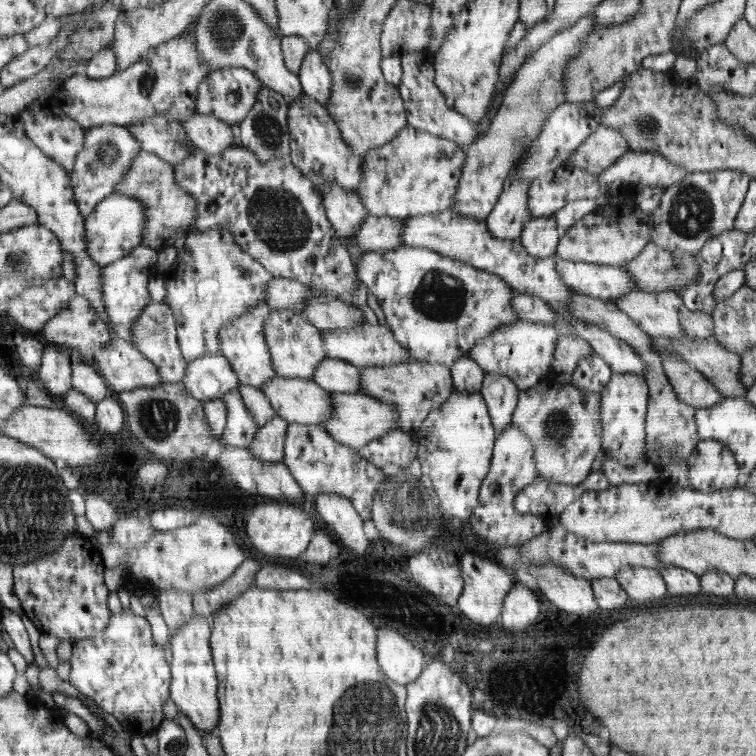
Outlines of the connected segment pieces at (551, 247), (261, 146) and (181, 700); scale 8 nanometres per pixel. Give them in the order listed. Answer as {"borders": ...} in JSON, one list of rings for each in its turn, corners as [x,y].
{"borders":[[[[550,217],[533,218],[525,225],[519,240],[525,246],[530,256],[548,258],[557,252],[562,235],[558,230],[556,220]]],[[[262,85],[256,103],[244,118],[244,121],[238,124],[238,135],[240,137],[240,147],[248,147],[251,152],[259,157],[259,160],[265,164],[268,160],[274,158],[288,159],[290,153],[290,136],[288,128],[288,107],[289,101],[284,95]]],[[[201,614],[190,616],[190,622],[184,624],[178,633],[171,634],[169,641],[171,652],[168,664],[172,668],[172,686],[169,697],[176,703],[180,713],[184,714],[202,735],[216,730],[221,722],[221,704],[217,692],[220,679],[217,677],[216,662],[213,661],[213,648],[210,648],[210,626]]]]}

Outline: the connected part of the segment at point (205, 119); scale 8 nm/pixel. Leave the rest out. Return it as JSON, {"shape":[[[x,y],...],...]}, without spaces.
{"shape":[[[194,112],[180,122],[193,144],[209,154],[231,150],[234,130],[224,120]]]}

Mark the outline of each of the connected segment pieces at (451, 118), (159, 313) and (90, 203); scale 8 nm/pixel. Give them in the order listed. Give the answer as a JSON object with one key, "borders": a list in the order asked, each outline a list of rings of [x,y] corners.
{"borders":[[[[426,50],[402,53],[400,58],[403,73],[397,88],[400,90],[405,108],[408,111],[408,124],[417,128],[418,131],[426,131],[446,140],[453,140],[462,148],[472,145],[480,136],[478,123],[464,118],[462,114],[458,114],[446,104],[446,98],[435,83],[432,53]]],[[[150,300],[150,304],[142,311],[141,318],[138,318],[137,326],[134,326],[134,346],[148,359],[158,366],[160,376],[162,376],[162,383],[177,383],[184,380],[186,371],[189,368],[189,361],[186,360],[185,354],[182,353],[180,342],[177,338],[177,318],[174,317],[173,310],[168,304],[160,304],[156,301]]],[[[103,124],[85,131],[85,146],[76,158],[75,167],[69,173],[77,204],[84,220],[94,210],[96,204],[114,192],[115,185],[123,178],[131,160],[142,148],[132,132],[125,126]]]]}

